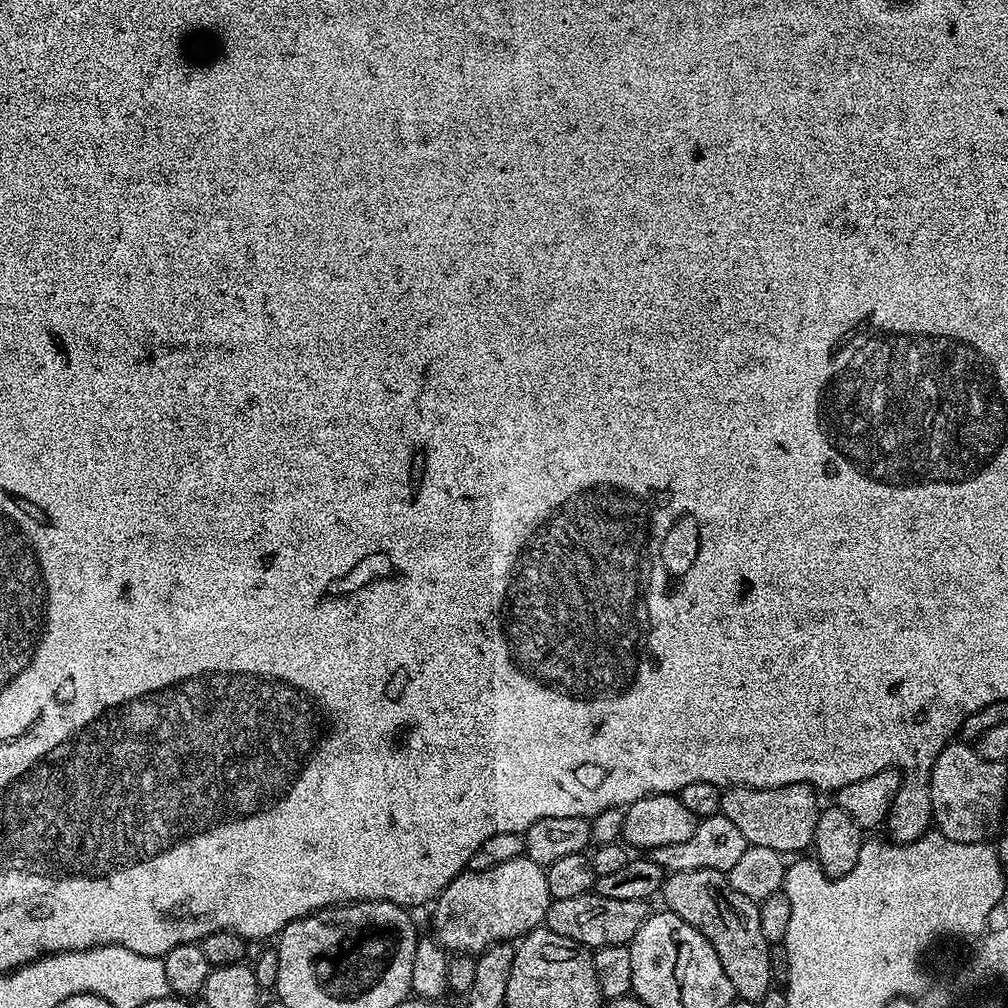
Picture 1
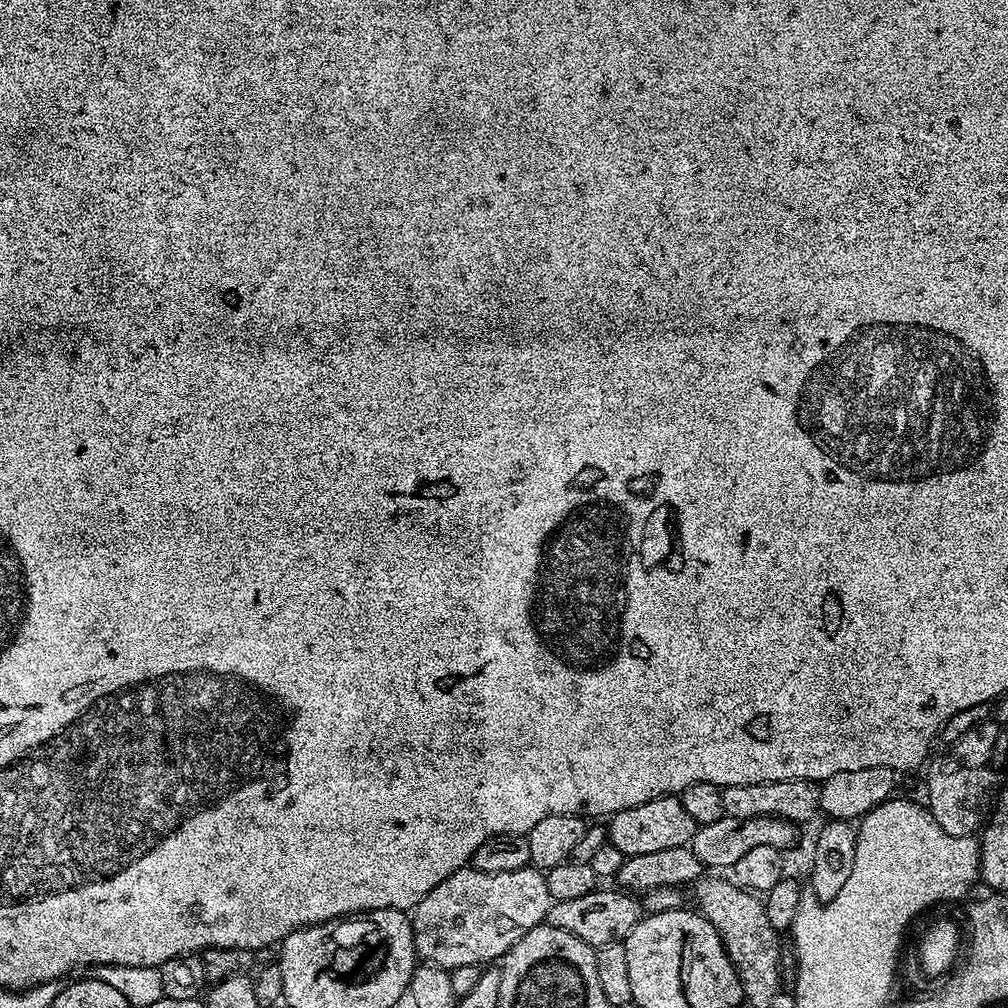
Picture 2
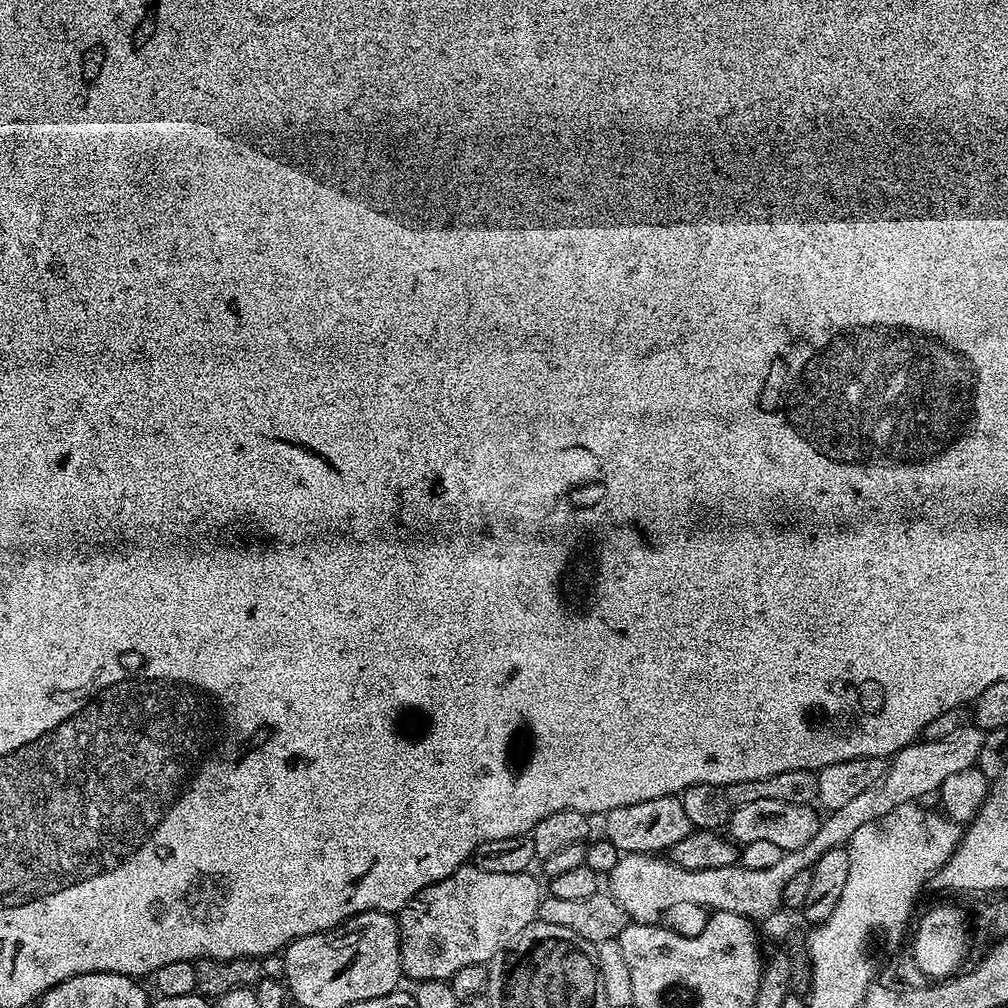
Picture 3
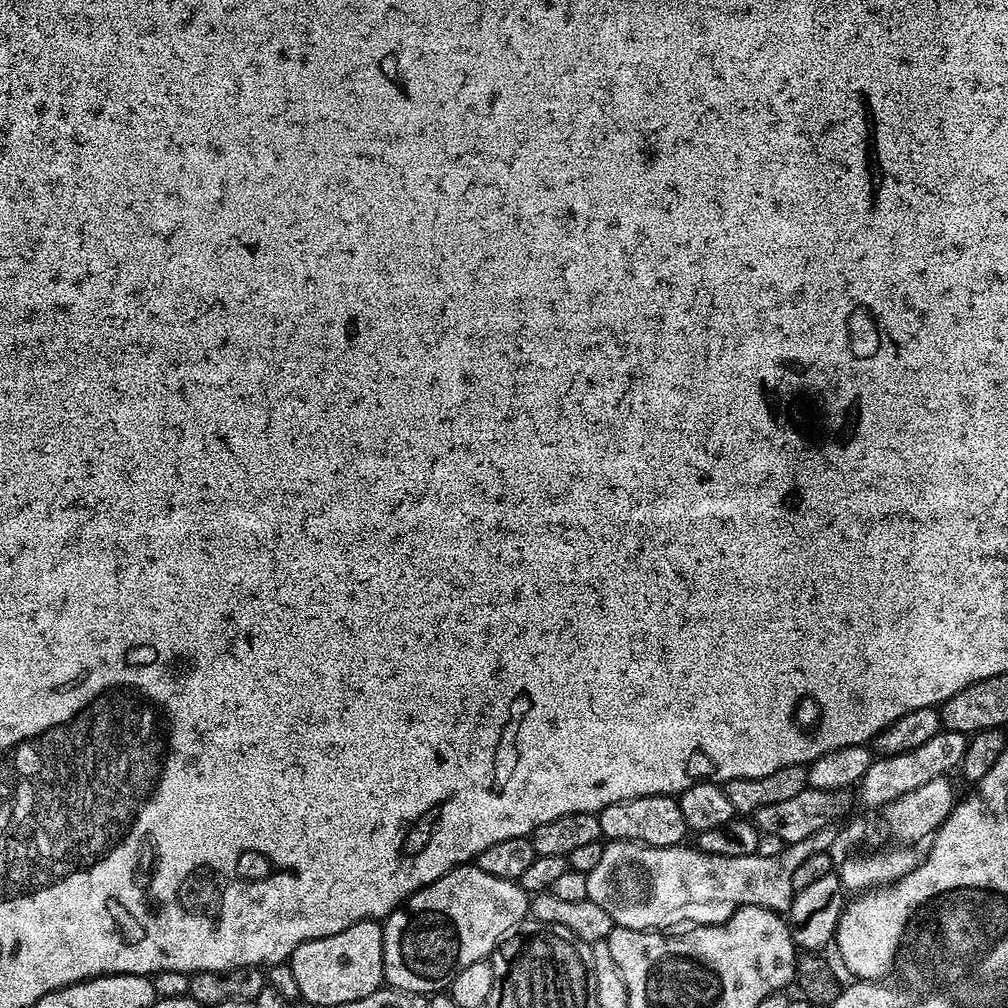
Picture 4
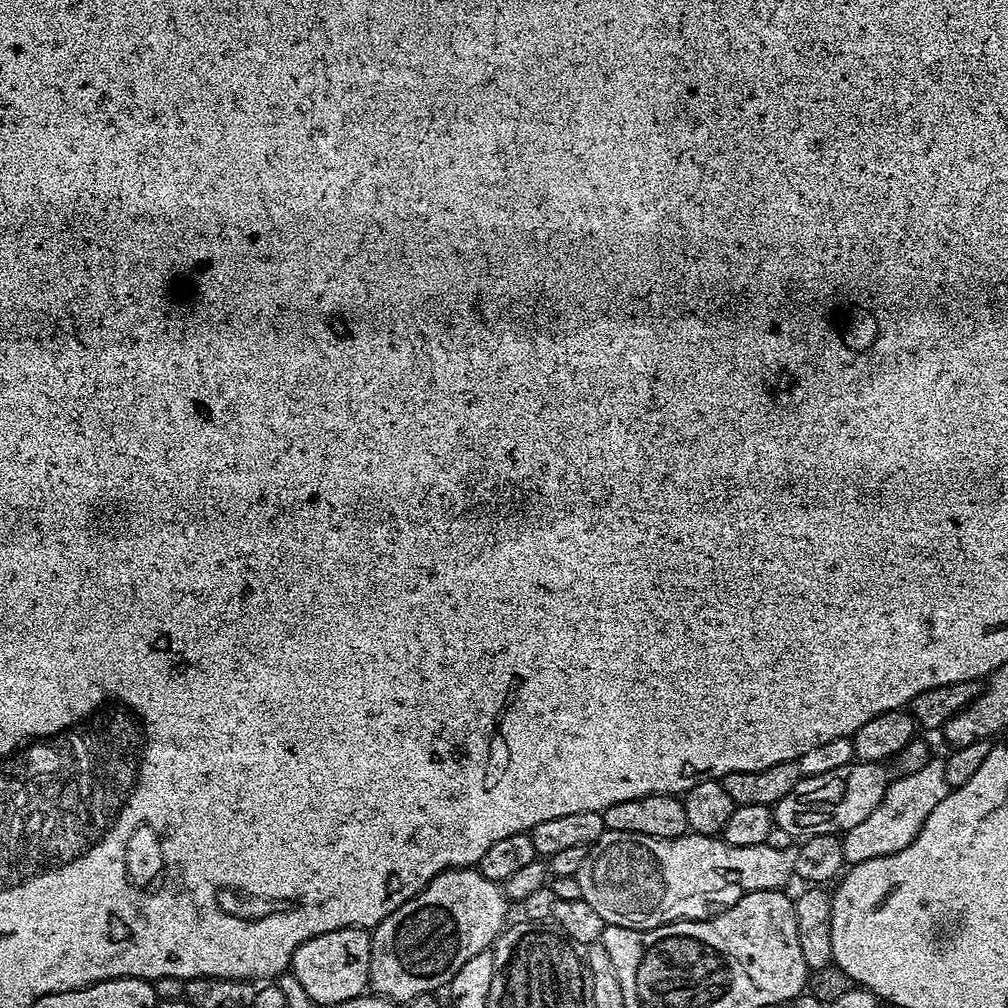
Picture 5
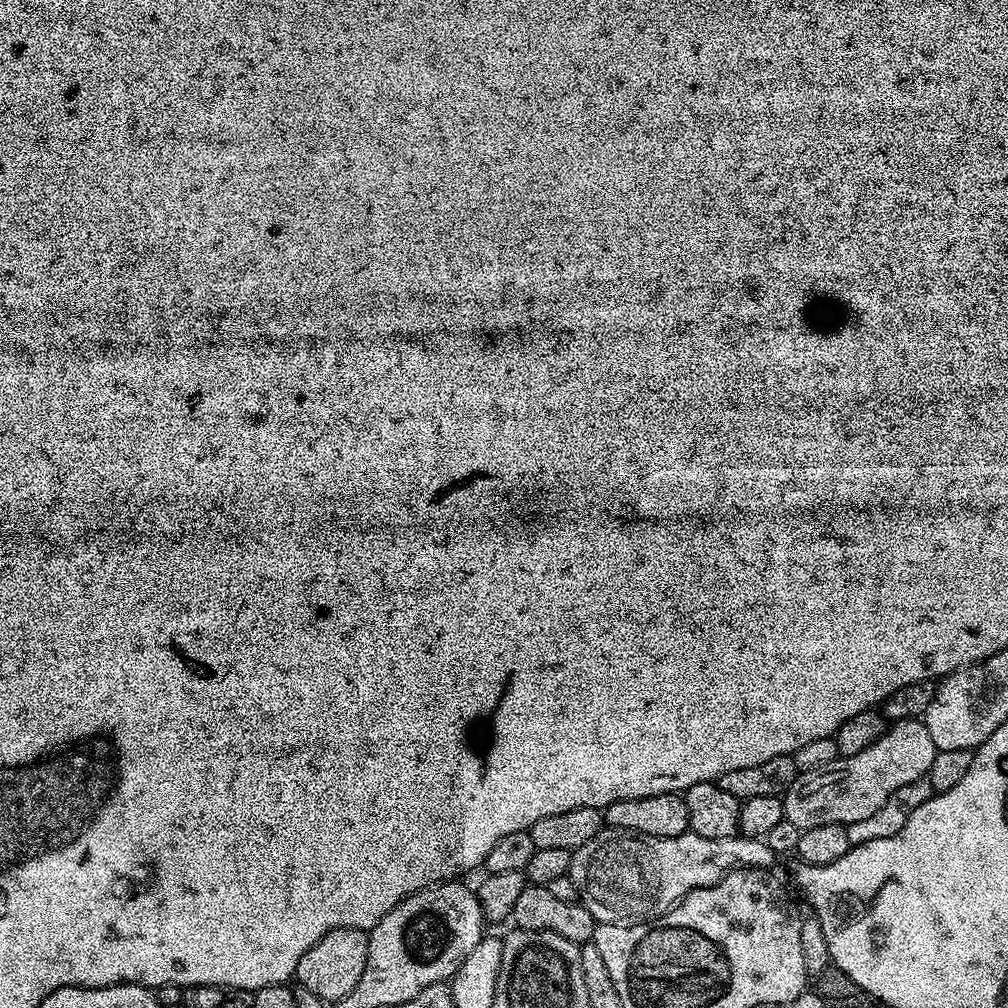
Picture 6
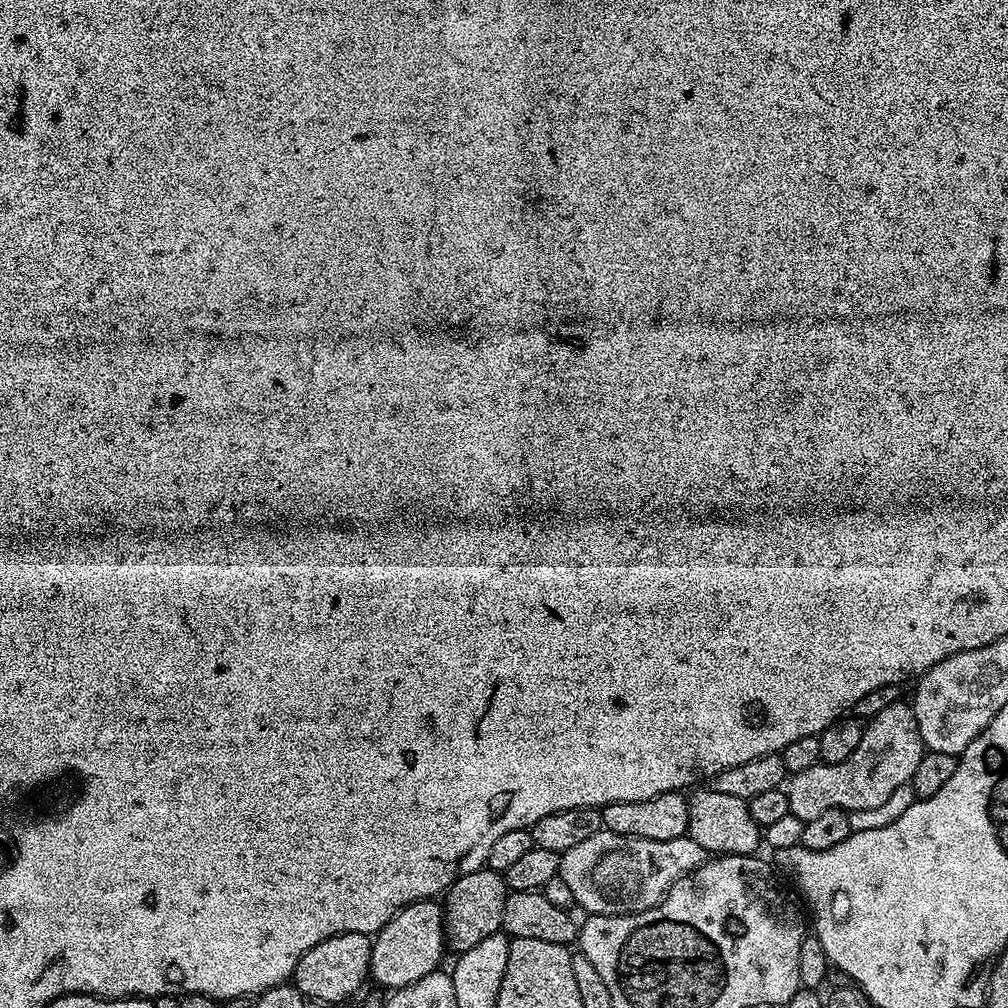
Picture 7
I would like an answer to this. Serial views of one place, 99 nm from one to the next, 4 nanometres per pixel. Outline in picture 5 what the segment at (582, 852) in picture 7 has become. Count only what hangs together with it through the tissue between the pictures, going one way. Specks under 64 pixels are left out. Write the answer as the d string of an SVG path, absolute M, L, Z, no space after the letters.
M605 830L602 838L588 848L586 862L582 862L582 870L578 870L575 877L578 886L582 886L582 899L594 906L598 918L602 918L605 925L646 929L687 917L695 913L692 912L695 908L701 917L707 918L713 915L717 906L733 904L747 892L783 889L784 883L793 879L795 870L795 847L774 850L774 846L767 843L762 846L730 846L723 838L715 836L685 834L674 838L654 838L646 834Z

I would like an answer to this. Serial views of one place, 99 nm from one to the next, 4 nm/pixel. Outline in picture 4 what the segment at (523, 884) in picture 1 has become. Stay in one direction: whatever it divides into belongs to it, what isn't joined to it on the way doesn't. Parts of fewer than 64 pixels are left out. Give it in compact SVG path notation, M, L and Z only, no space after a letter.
M475 863L461 864L442 878L420 888L399 908L385 916L382 923L382 962L384 963L384 984L398 992L419 992L440 994L451 985L455 976L462 974L466 966L488 960L500 941L523 924L530 912L530 896L519 883L506 878L494 878Z

